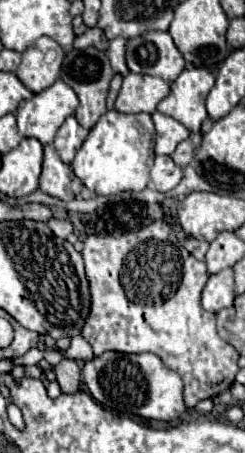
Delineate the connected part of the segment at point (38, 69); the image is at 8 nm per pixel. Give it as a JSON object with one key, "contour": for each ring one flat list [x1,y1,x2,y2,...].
{"contour":[[30,46,26,52,22,52,22,62,16,74,28,90,42,92,44,88,52,86,58,80,60,66,62,66,62,54,52,64,48,64,44,60,44,54,36,46]]}

